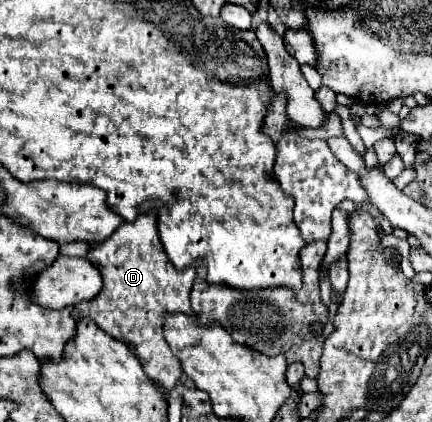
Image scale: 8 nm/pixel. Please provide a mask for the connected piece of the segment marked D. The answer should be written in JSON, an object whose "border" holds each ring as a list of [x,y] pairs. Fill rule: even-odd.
{"border":[[[155,213],[139,215],[133,223],[123,221],[123,225],[119,225],[119,229],[103,241],[103,245],[95,245],[95,249],[89,251],[87,259],[99,267],[105,285],[103,293],[99,293],[95,301],[83,301],[79,309],[73,309],[75,315],[95,321],[99,329],[109,333],[113,339],[129,345],[141,361],[145,373],[171,393],[171,389],[175,389],[175,385],[183,379],[183,369],[163,337],[163,325],[165,315],[169,313],[193,313],[189,293],[195,281],[195,267],[179,271],[169,261],[159,241]]]}

